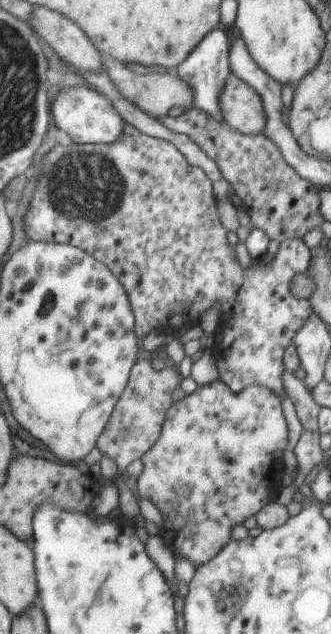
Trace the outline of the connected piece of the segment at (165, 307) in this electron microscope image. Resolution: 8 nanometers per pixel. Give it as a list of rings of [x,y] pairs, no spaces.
[[[125,124],[121,139],[112,144],[77,144],[71,143],[66,145],[57,145],[55,149],[51,149],[45,155],[45,165],[41,167],[41,175],[39,175],[39,183],[37,189],[31,197],[30,204],[26,214],[24,215],[24,231],[27,239],[36,242],[61,242],[62,244],[73,244],[74,246],[89,252],[89,255],[96,257],[101,263],[108,265],[111,271],[121,280],[124,287],[128,291],[131,299],[132,308],[136,315],[136,334],[139,339],[145,339],[151,331],[168,330],[172,332],[178,331],[182,327],[194,326],[199,322],[201,313],[207,313],[210,307],[216,305],[220,310],[220,317],[217,323],[215,333],[220,333],[223,338],[221,341],[215,341],[211,347],[211,351],[216,357],[218,369],[220,371],[220,379],[232,388],[234,392],[240,392],[247,387],[265,386],[274,391],[280,398],[287,396],[284,386],[285,365],[281,363],[287,351],[287,345],[295,341],[295,337],[304,329],[309,318],[314,314],[310,299],[298,298],[294,296],[291,289],[292,281],[299,274],[307,274],[310,269],[310,259],[312,251],[305,245],[305,241],[301,238],[293,238],[281,242],[278,252],[271,254],[265,252],[260,258],[252,259],[251,264],[247,267],[241,267],[235,255],[234,247],[227,241],[227,229],[221,225],[221,215],[219,215],[219,207],[217,207],[217,199],[213,195],[213,183],[209,176],[200,167],[195,167],[189,163],[184,153],[176,144],[156,138],[139,131],[134,125]]]

